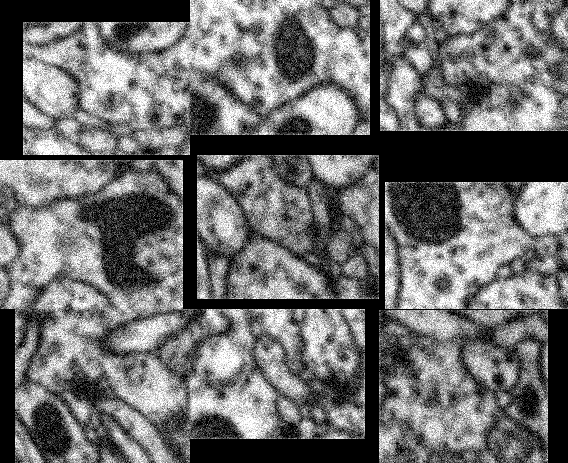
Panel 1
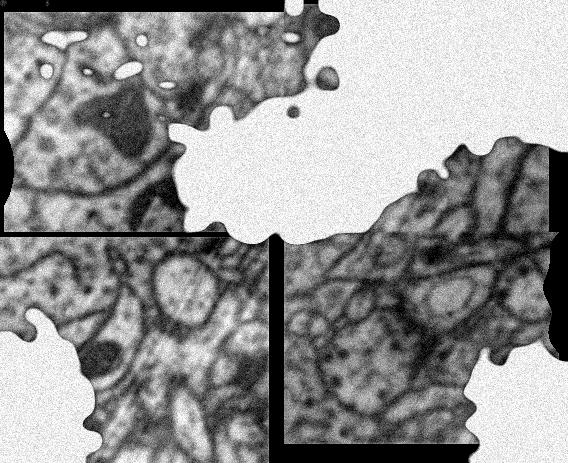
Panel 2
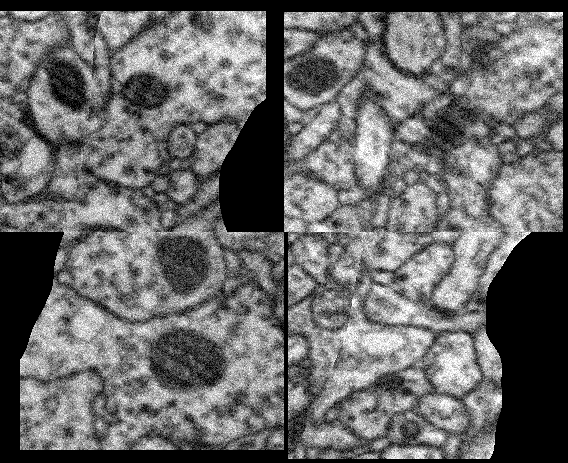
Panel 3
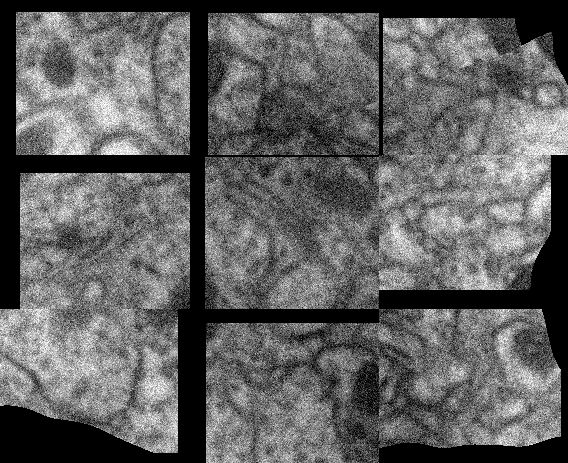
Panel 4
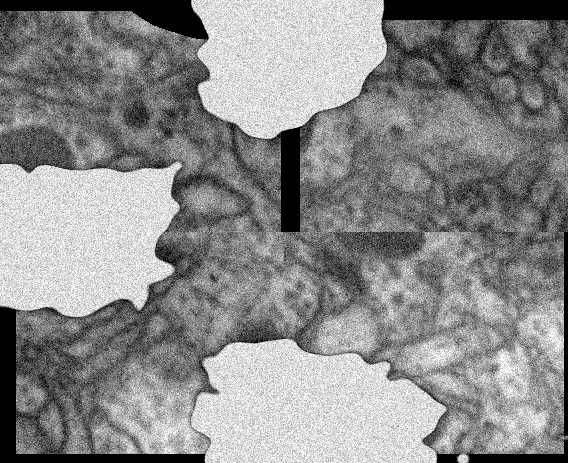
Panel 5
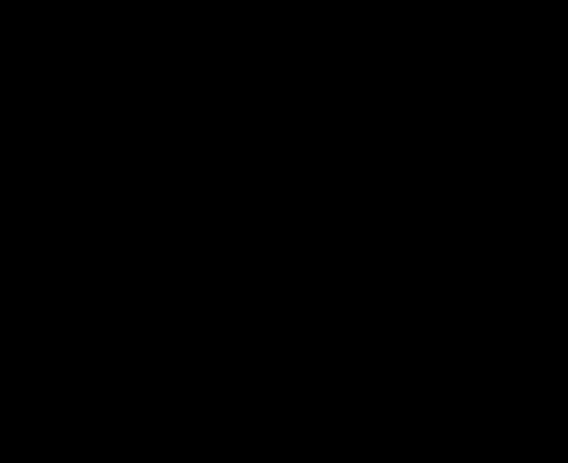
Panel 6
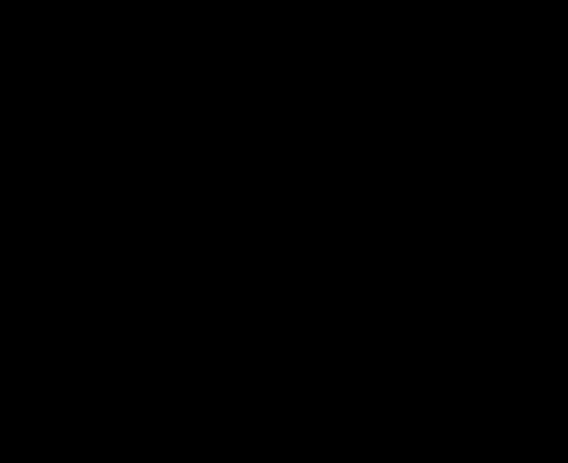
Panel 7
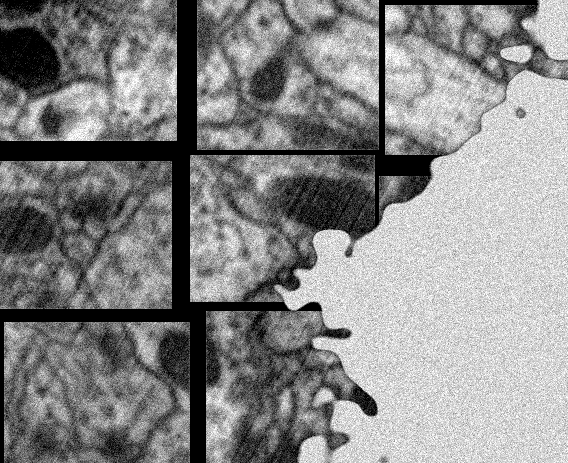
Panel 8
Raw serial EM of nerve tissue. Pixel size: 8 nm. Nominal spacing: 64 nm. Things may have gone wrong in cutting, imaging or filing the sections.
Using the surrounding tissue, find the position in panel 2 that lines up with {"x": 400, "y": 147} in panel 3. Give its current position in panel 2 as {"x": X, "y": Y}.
{"x": 209, "y": 392}

